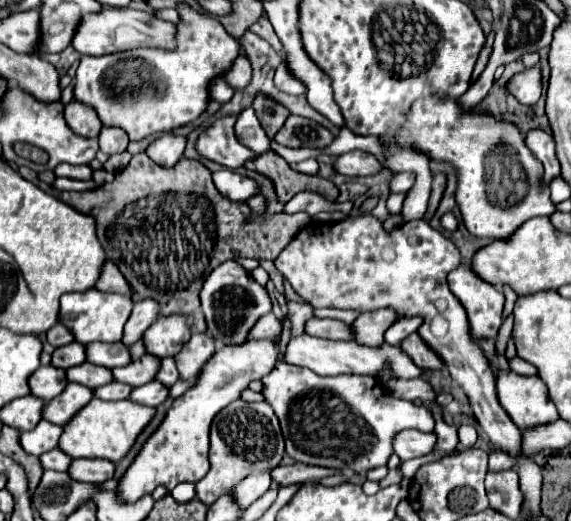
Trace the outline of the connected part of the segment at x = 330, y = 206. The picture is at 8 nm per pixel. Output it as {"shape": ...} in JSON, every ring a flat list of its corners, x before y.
{"shape":[[302,191,302,193,296,193,292,197,292,201,286,203,284,207,284,213,296,213,296,211,304,211,308,213,310,217,318,215,318,213,344,213,344,215,350,215,352,211,352,203,346,201,346,203,336,203,336,201,328,201,326,197,318,195,318,193,312,193,312,191]]}

